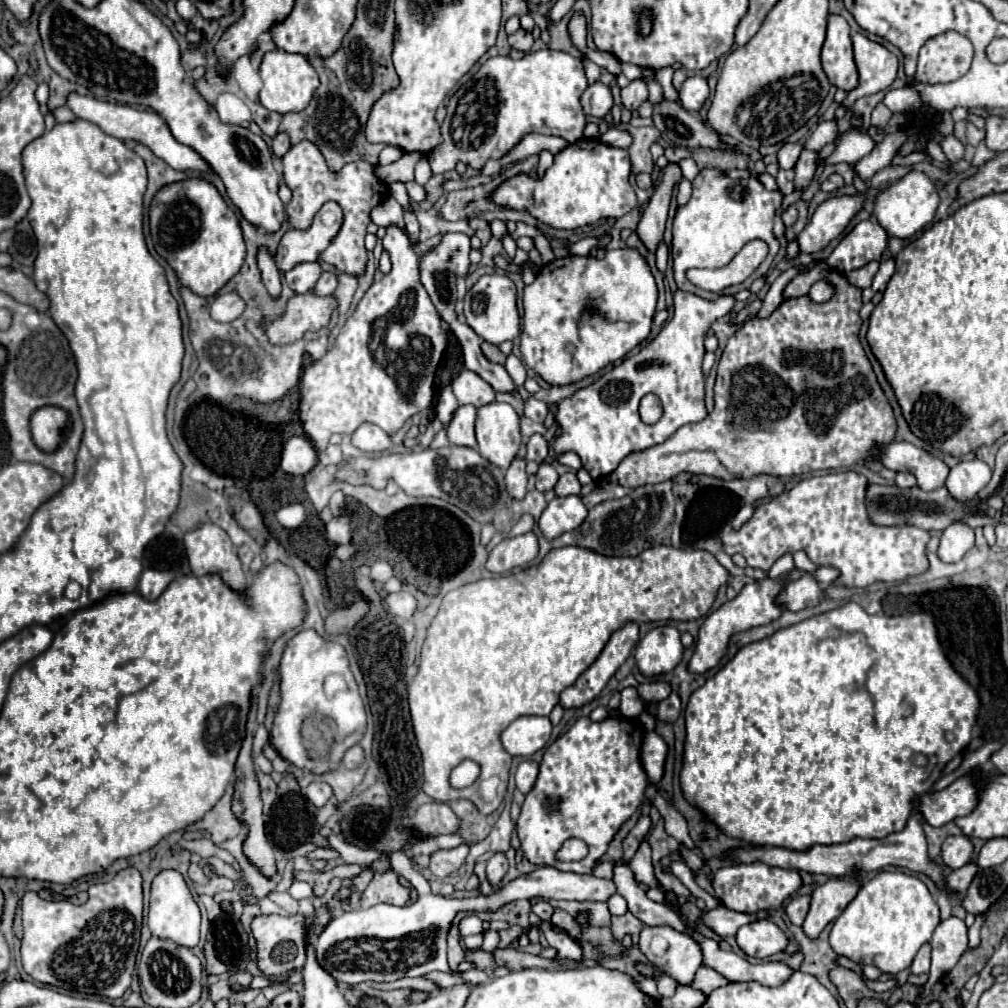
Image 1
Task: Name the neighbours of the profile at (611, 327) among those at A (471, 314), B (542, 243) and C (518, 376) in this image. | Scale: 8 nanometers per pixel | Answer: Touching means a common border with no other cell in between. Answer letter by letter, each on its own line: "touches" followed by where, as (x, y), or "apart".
A: touches (521, 327)
B: touches (549, 262)
C: touches (523, 363)

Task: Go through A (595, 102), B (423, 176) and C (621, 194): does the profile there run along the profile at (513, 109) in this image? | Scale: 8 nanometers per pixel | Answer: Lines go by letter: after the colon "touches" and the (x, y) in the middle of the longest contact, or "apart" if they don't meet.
A: touches (581, 104)
B: touches (430, 166)
C: touches (576, 141)

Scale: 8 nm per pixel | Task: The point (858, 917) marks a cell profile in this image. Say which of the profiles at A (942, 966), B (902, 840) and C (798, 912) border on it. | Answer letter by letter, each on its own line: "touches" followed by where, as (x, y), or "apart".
A: touches (934, 930)
B: touches (908, 871)
C: apart

